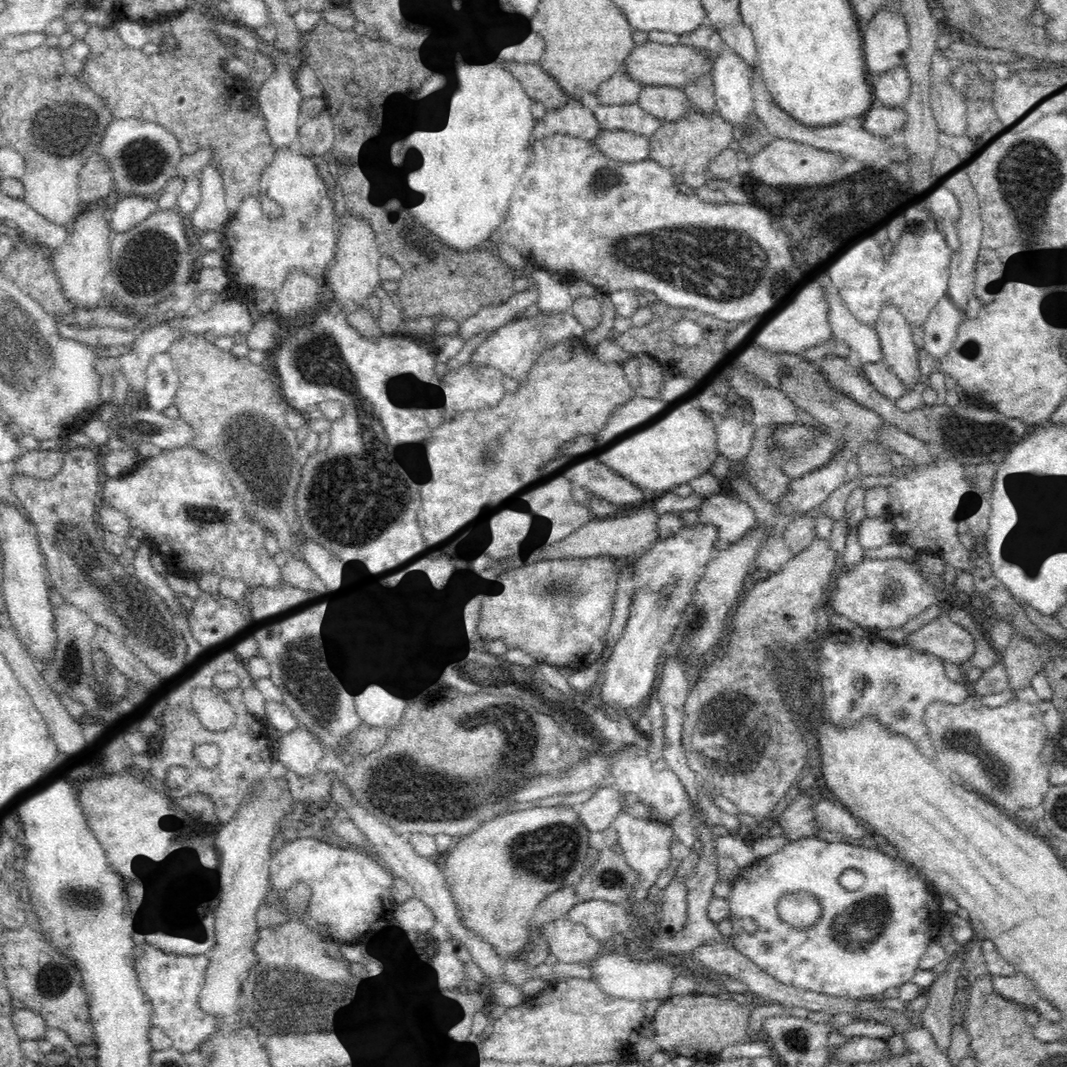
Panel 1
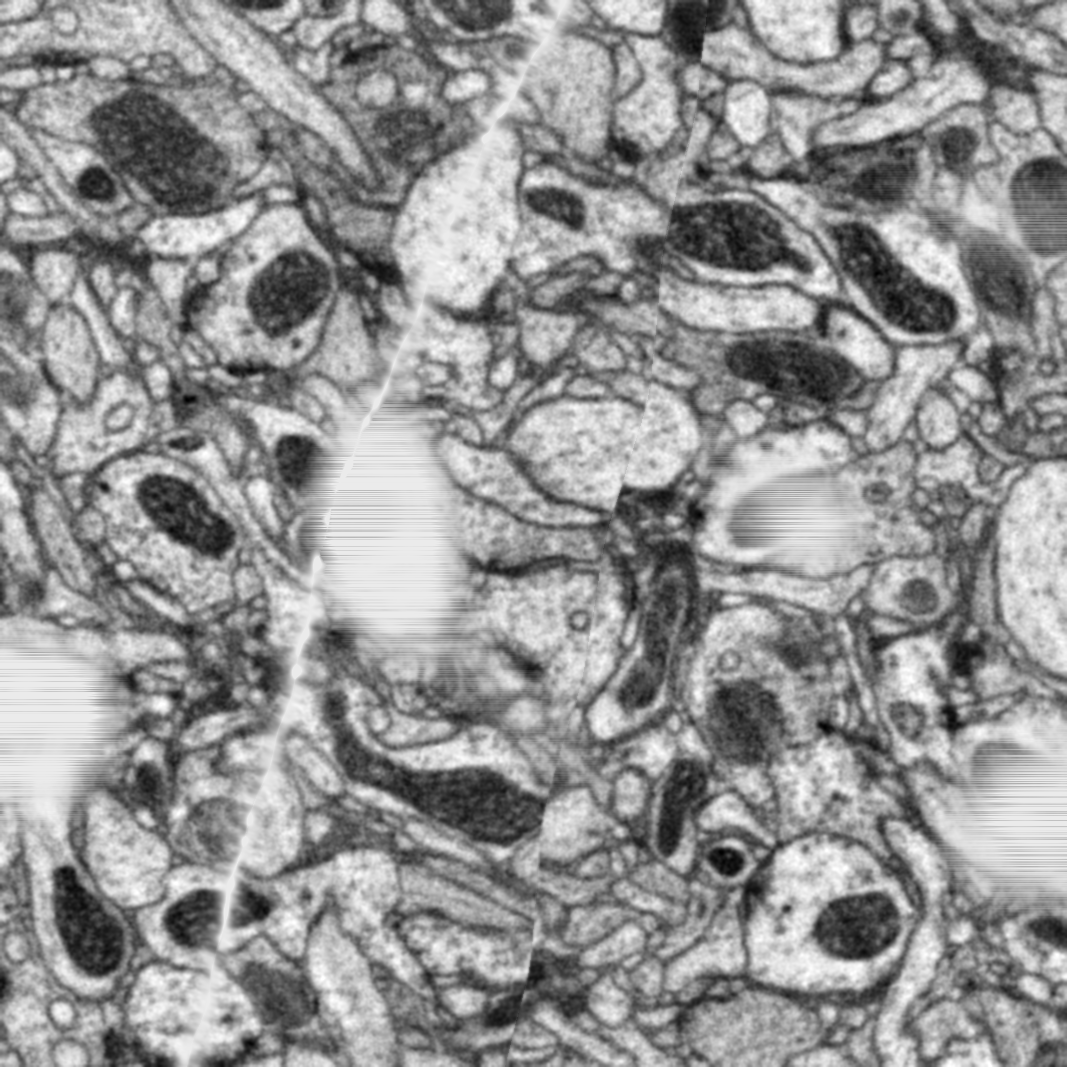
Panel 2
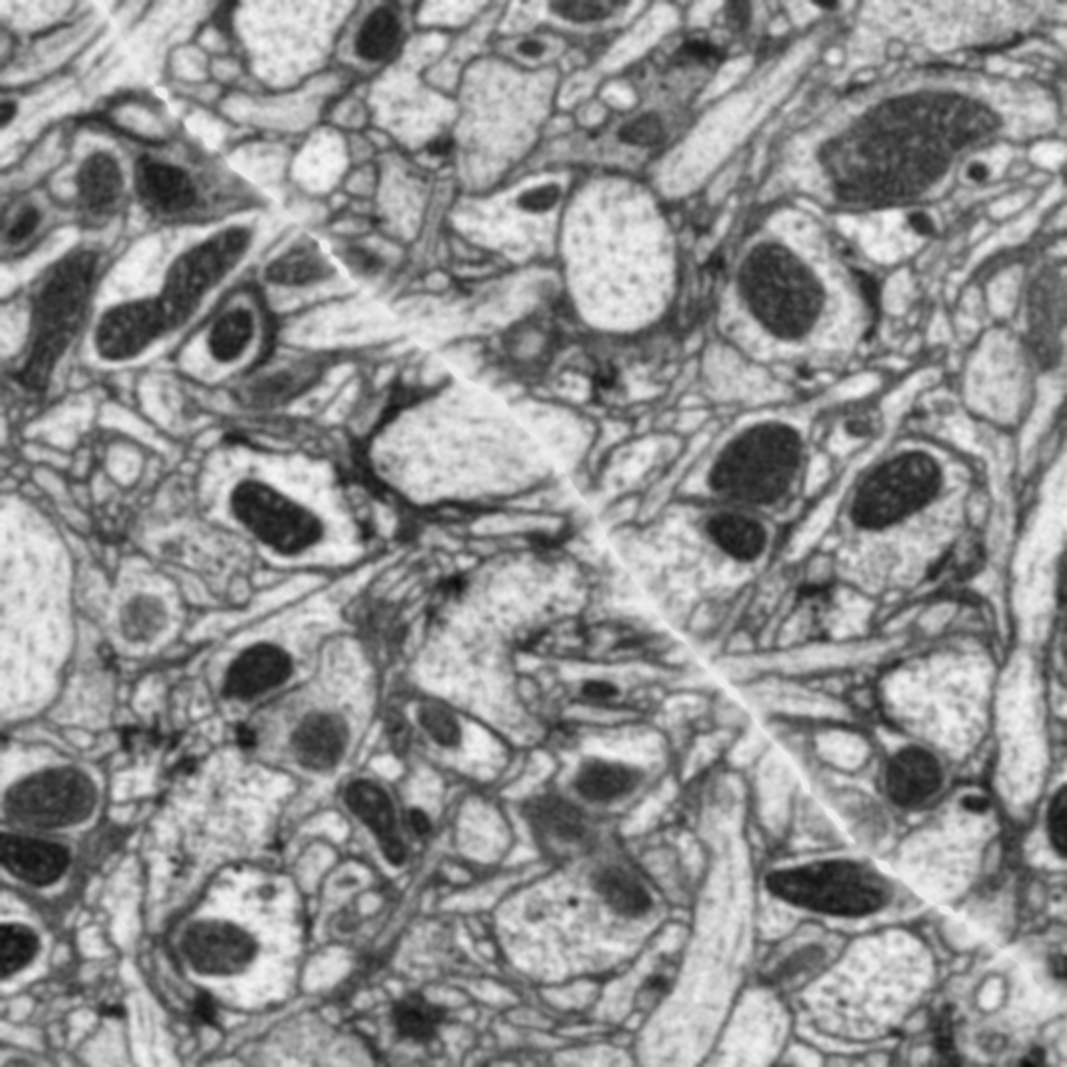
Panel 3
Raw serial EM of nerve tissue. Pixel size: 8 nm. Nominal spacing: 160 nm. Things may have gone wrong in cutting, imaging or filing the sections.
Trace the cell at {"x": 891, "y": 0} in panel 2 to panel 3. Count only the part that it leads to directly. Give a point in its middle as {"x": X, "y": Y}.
{"x": 188, "y": 63}

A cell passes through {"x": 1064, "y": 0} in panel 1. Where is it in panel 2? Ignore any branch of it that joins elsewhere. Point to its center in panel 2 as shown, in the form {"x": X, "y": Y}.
{"x": 1063, "y": 19}

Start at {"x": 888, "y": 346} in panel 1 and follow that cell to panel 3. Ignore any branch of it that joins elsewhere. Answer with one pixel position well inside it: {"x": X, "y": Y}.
{"x": 123, "y": 459}

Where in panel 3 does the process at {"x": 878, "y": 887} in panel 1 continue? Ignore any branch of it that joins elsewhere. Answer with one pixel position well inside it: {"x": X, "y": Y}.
{"x": 243, "y": 951}

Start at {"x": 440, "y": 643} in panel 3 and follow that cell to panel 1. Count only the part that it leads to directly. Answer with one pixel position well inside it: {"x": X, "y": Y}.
{"x": 561, "y": 613}

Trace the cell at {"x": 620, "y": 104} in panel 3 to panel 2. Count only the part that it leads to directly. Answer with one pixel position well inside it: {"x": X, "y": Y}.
{"x": 460, "y": 88}

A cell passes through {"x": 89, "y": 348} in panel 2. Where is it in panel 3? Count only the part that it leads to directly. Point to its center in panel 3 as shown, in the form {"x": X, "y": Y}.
{"x": 996, "y": 382}

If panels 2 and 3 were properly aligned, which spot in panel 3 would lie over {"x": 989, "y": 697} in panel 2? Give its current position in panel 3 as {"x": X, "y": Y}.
{"x": 75, "y": 712}

